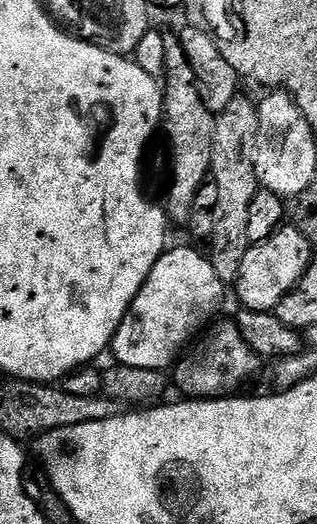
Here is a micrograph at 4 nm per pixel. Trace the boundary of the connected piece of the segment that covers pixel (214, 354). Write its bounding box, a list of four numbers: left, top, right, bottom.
[172,321,263,399]

